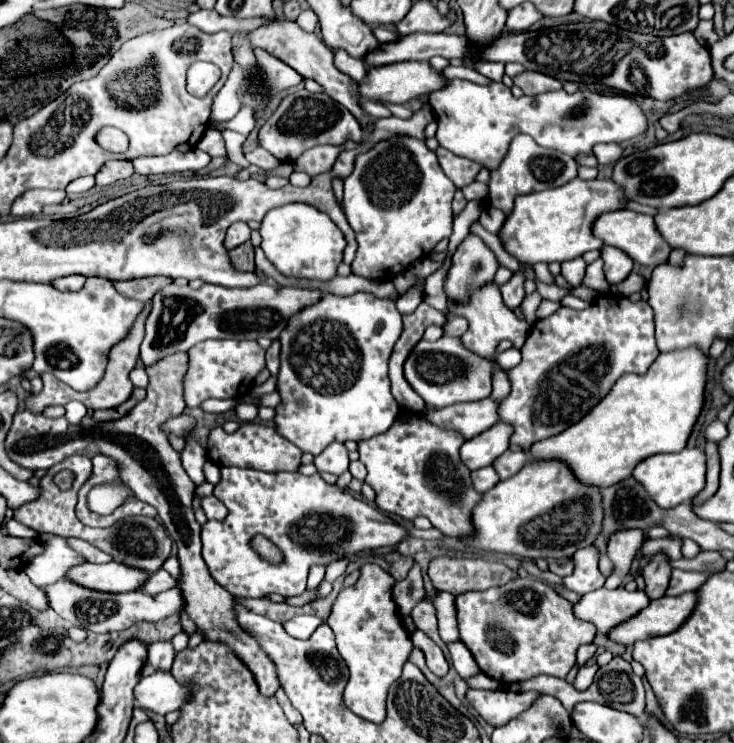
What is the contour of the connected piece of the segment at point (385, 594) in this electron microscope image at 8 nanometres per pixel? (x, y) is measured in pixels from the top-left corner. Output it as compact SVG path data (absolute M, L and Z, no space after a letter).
M373 562L363 564L357 584L339 592L331 616L327 618L327 624L337 638L337 650L351 672L343 696L345 706L371 722L385 720L387 690L401 676L401 668L413 648L411 636L403 628L401 616L397 614L397 606L391 598L393 584L395 580L389 572L381 570Z

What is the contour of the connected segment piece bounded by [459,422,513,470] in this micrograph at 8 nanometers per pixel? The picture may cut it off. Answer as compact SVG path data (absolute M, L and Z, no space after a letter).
M497 422L487 432L467 440L461 446L459 450L461 460L465 462L465 466L469 466L469 470L477 470L493 464L493 460L509 448L511 434L513 434L513 428L509 424Z

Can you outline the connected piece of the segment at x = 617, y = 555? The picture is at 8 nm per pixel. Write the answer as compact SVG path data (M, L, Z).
M621 530L611 536L607 554L613 562L613 572L607 576L605 588L619 588L623 578L629 574L633 558L643 542L643 530Z

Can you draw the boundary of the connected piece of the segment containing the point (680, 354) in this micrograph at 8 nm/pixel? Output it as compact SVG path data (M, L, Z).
M685 348L675 352L659 354L659 358L649 366L645 374L625 374L613 386L613 392L581 424L573 424L573 428L561 432L561 436L551 436L549 440L541 440L529 448L529 460L561 460L569 464L569 470L581 484L607 488L631 476L633 468L639 460L659 454L659 452L681 452L687 444L691 428L699 416L703 406L703 388L705 388L705 366L707 356L699 352L699 348Z

